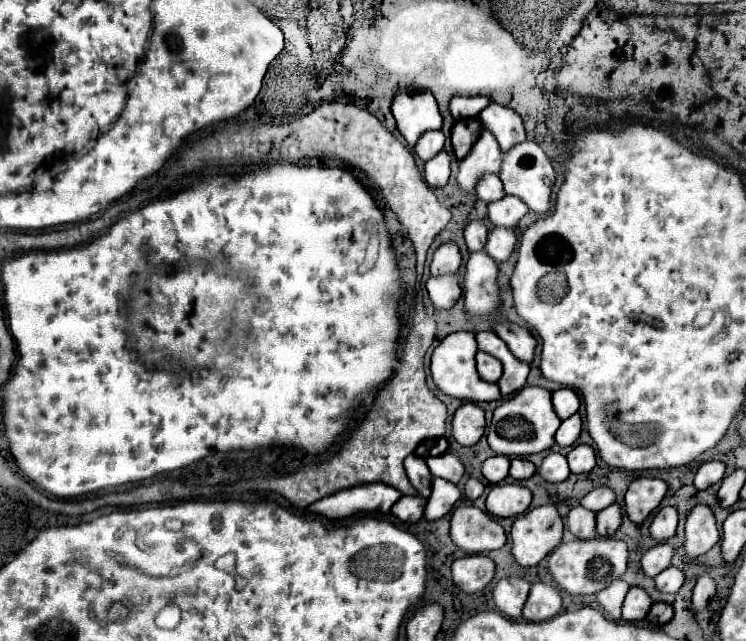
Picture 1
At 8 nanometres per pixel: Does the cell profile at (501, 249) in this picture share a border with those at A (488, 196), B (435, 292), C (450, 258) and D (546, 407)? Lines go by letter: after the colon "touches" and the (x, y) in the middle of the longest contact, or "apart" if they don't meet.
A: apart
B: apart
C: apart
D: apart

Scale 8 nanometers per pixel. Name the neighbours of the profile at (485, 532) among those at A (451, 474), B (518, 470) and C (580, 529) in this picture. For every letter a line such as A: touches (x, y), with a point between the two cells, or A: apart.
A: apart
B: apart
C: apart

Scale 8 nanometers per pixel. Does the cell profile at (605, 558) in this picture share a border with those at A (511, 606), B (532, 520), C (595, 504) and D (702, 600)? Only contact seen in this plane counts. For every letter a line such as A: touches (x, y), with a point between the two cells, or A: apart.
A: apart
B: touches (554, 548)
C: apart
D: apart

